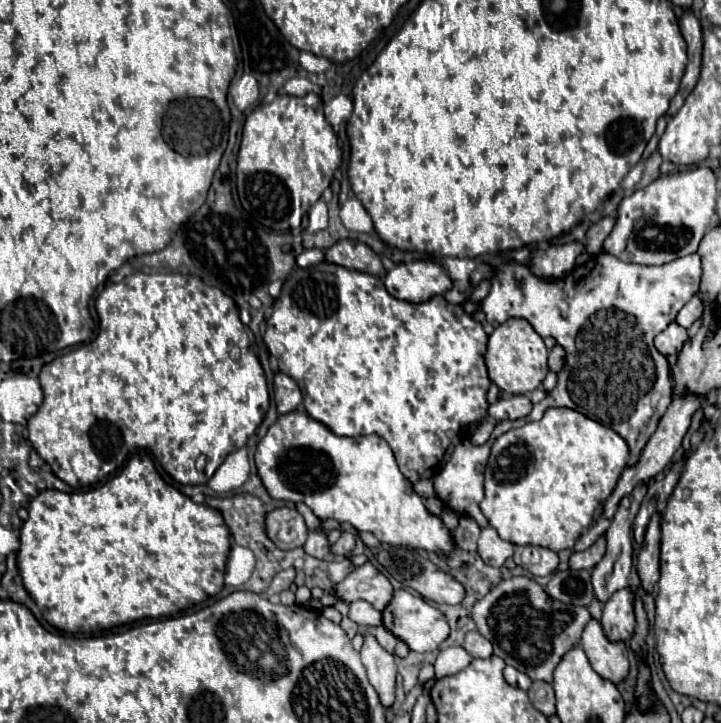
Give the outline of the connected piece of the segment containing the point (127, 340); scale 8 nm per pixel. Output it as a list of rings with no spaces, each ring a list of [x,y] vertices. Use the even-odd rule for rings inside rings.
[[[135,272],[135,274],[123,278],[117,284],[109,284],[97,296],[95,308],[97,308],[97,314],[99,314],[99,334],[97,337],[90,342],[80,344],[59,356],[59,358],[55,358],[53,362],[45,364],[41,374],[39,374],[45,400],[43,400],[41,408],[37,410],[37,414],[33,414],[29,418],[29,424],[27,424],[29,442],[31,442],[33,450],[51,466],[51,470],[53,470],[53,474],[57,478],[61,478],[63,482],[67,482],[73,488],[87,488],[87,486],[105,482],[117,468],[123,466],[125,458],[133,452],[133,448],[151,450],[155,460],[163,466],[163,470],[173,480],[177,480],[181,484],[205,484],[213,476],[213,472],[219,468],[219,464],[223,462],[223,458],[229,452],[233,452],[237,448],[243,448],[247,444],[249,436],[255,434],[257,426],[261,424],[261,420],[265,418],[265,414],[269,410],[270,396],[269,390],[267,390],[267,382],[265,382],[265,374],[263,374],[263,368],[261,368],[257,356],[247,354],[251,350],[247,350],[245,326],[239,320],[237,304],[227,294],[223,294],[219,288],[207,286],[199,276],[177,274],[177,272],[167,272],[167,274],[161,274],[161,272],[157,272],[157,274]],[[201,454],[207,456],[205,472],[195,470],[195,460]]]

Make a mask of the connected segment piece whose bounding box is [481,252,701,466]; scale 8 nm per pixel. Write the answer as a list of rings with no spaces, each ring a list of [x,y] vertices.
[[[601,252],[599,256],[593,256],[585,266],[573,268],[573,272],[561,280],[539,278],[527,266],[515,262],[497,266],[495,276],[491,278],[491,290],[481,302],[481,310],[485,312],[487,322],[497,328],[507,318],[525,318],[541,338],[553,336],[557,344],[567,350],[565,368],[559,372],[557,386],[547,394],[545,400],[533,406],[527,418],[512,421],[509,429],[521,427],[529,420],[539,420],[547,408],[565,406],[615,430],[627,442],[631,450],[629,466],[633,466],[641,458],[641,450],[655,432],[657,422],[665,414],[673,396],[671,366],[667,358],[657,352],[653,340],[675,320],[677,312],[691,300],[691,296],[697,294],[699,280],[701,258],[697,254],[689,254],[661,266],[641,266],[621,262],[619,258]]]

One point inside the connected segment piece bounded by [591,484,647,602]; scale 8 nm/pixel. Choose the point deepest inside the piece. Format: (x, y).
(610, 575)

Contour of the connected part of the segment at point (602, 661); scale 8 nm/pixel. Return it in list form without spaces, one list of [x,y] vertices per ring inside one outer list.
[[[591,618],[589,624],[583,630],[581,636],[581,646],[597,674],[603,678],[619,684],[627,672],[629,672],[629,652],[625,642],[611,642],[603,628],[601,622]]]

